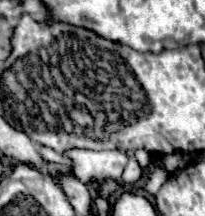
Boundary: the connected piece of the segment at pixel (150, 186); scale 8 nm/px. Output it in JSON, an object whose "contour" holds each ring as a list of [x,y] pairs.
{"contour":[[[158,165],[154,172],[152,172],[148,178],[148,181],[145,186],[145,190],[150,195],[155,195],[160,187],[165,183],[166,179],[168,179],[169,173],[164,170],[162,165]]]}

